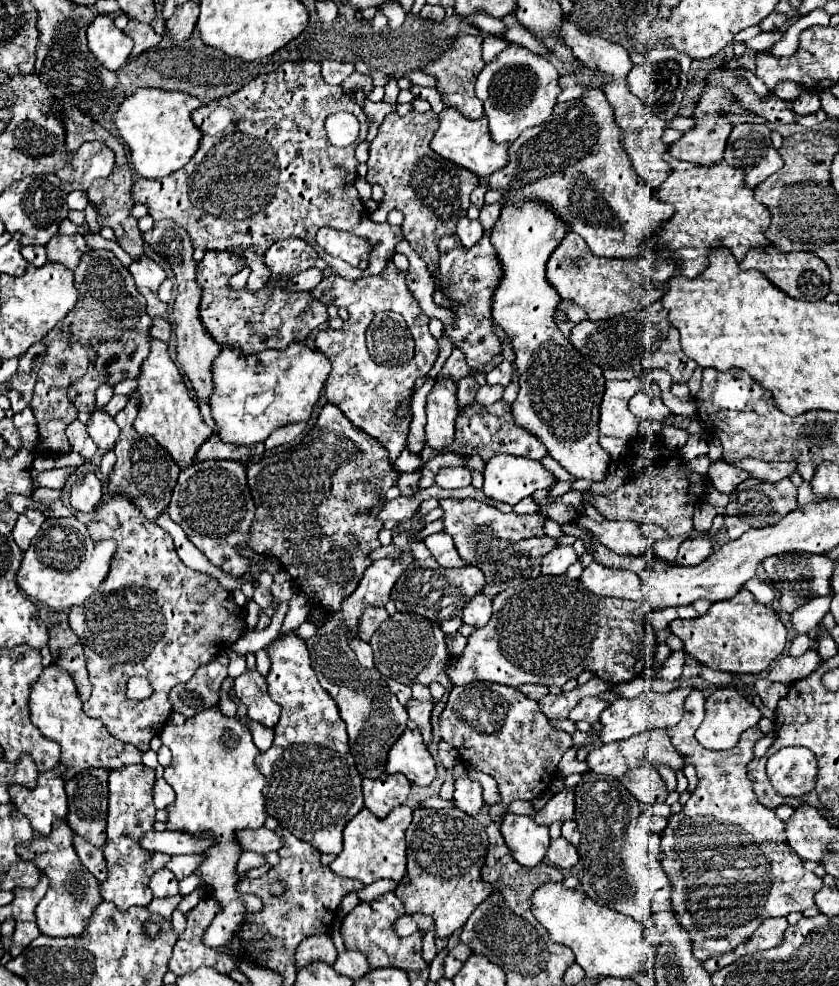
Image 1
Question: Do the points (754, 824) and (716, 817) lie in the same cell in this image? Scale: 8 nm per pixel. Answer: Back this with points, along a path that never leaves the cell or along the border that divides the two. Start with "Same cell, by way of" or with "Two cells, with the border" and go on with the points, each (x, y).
Same cell, by way of (736, 814)

